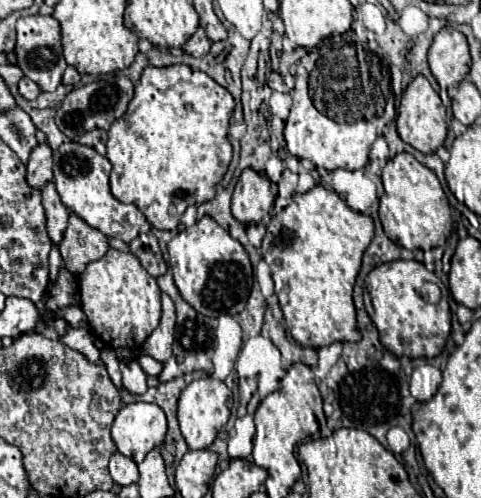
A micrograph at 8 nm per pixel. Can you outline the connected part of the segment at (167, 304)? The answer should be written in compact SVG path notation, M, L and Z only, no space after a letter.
M162 294L162 320L160 320L160 326L142 344L142 354L148 354L148 356L152 356L154 360L158 360L162 364L168 362L172 358L174 326L176 326L174 304L166 294Z

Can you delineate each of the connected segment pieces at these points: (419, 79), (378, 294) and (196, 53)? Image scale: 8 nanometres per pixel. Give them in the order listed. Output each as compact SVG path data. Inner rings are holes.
M416 76L408 88L402 94L398 118L396 118L396 128L400 138L416 148L422 154L434 154L440 146L444 146L446 140L446 108L442 106L440 96L436 90L430 86L430 82L424 76Z
M394 260L376 266L364 284L364 306L372 322L380 332L380 344L392 352L396 358L434 358L442 352L446 338L450 336L452 312L448 300L432 304L424 298L422 286L426 282L436 282L424 264L414 260Z
M198 28L198 30L194 32L194 36L186 42L184 52L192 54L194 58L202 58L202 56L206 56L206 54L210 52L210 46L212 46L212 42L208 40L204 28Z

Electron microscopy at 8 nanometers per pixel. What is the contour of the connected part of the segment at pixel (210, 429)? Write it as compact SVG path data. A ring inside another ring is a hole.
M208 376L208 378L200 378L188 384L182 396L178 398L178 422L180 422L180 430L188 448L190 450L210 448L220 428L228 422L230 408L232 408L232 392L228 390L224 382Z

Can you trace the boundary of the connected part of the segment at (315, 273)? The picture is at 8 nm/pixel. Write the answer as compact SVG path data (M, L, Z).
M316 184L304 194L294 194L292 202L270 218L266 236L262 240L262 258L268 262L272 280L276 284L276 296L284 312L284 324L292 338L310 348L320 348L332 342L358 342L360 332L356 328L353 290L356 276L362 266L362 256L374 238L374 222L368 214L352 210L334 190Z

